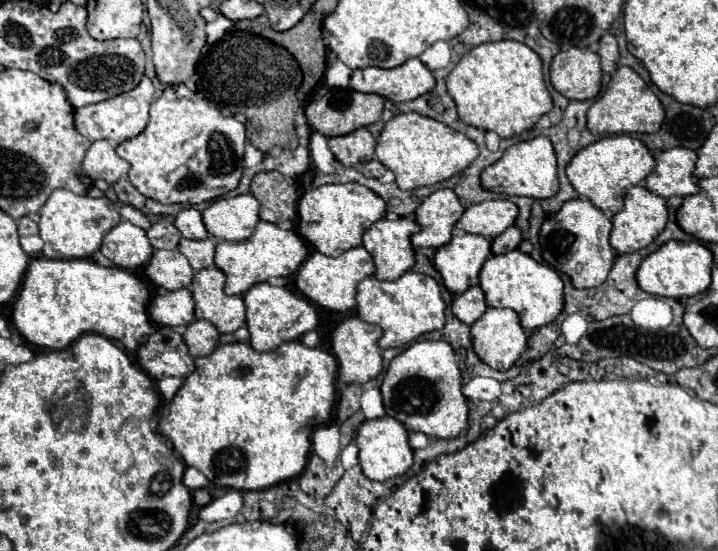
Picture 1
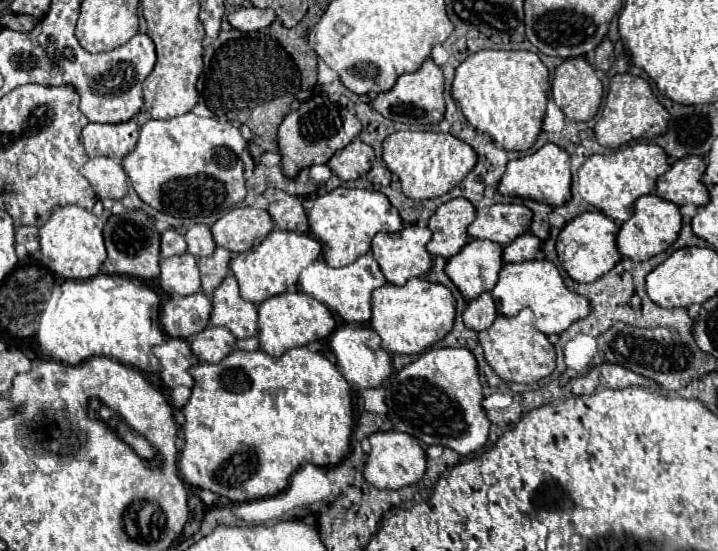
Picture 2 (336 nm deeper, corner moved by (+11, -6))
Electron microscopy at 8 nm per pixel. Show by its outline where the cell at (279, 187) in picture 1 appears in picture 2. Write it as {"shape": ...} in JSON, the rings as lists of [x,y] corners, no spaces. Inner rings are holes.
{"shape":[[[267,187],[263,195],[269,201],[267,213],[271,215],[277,229],[297,231],[297,233],[309,231],[307,215],[305,215],[305,209],[303,209],[299,197],[287,195],[285,191],[275,189],[275,187]]]}

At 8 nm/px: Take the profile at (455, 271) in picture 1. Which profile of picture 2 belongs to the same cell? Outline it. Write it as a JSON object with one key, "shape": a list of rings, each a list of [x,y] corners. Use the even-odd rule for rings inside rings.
{"shape":[[[471,239],[463,249],[447,259],[445,273],[461,291],[461,295],[471,301],[483,291],[491,291],[497,283],[497,273],[503,265],[503,247],[493,241]]]}

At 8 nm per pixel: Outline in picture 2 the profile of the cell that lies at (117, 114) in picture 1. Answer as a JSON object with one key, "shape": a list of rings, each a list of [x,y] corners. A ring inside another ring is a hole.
{"shape":[[[125,121],[121,125],[97,125],[87,123],[81,131],[81,139],[89,157],[111,157],[121,161],[127,153],[135,149],[139,137],[137,121]]]}

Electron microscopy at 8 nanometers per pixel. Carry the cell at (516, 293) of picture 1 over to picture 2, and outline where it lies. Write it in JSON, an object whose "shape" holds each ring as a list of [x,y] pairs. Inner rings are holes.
{"shape":[[[525,261],[522,263],[504,264],[499,272],[495,289],[492,289],[493,299],[497,301],[497,313],[511,317],[521,309],[529,307],[537,317],[537,329],[545,335],[565,331],[573,321],[585,317],[589,313],[587,299],[569,291],[563,283],[561,273],[551,261]]]}

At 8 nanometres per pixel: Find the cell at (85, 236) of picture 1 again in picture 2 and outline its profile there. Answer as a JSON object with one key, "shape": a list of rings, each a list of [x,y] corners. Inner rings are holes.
{"shape":[[[55,205],[49,221],[39,229],[41,265],[63,279],[87,279],[97,275],[103,261],[107,259],[103,245],[103,227],[105,223],[97,215],[77,205]]]}

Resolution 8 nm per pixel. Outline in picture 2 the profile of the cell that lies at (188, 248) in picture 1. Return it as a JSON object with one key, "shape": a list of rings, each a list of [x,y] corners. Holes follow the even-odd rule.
{"shape":[[[217,247],[211,257],[197,259],[197,267],[201,271],[201,287],[205,295],[211,295],[213,289],[223,281],[223,277],[229,273],[229,259],[233,253],[229,249]]]}

